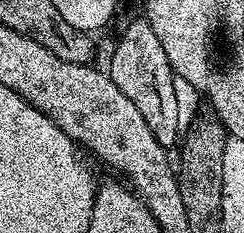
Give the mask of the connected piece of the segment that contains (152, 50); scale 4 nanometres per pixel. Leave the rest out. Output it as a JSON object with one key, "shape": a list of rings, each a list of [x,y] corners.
{"shape":[[[145,18],[132,21],[124,30],[106,68],[114,84],[136,104],[160,145],[173,147],[178,136],[182,108],[175,98],[176,76],[162,42]]]}

